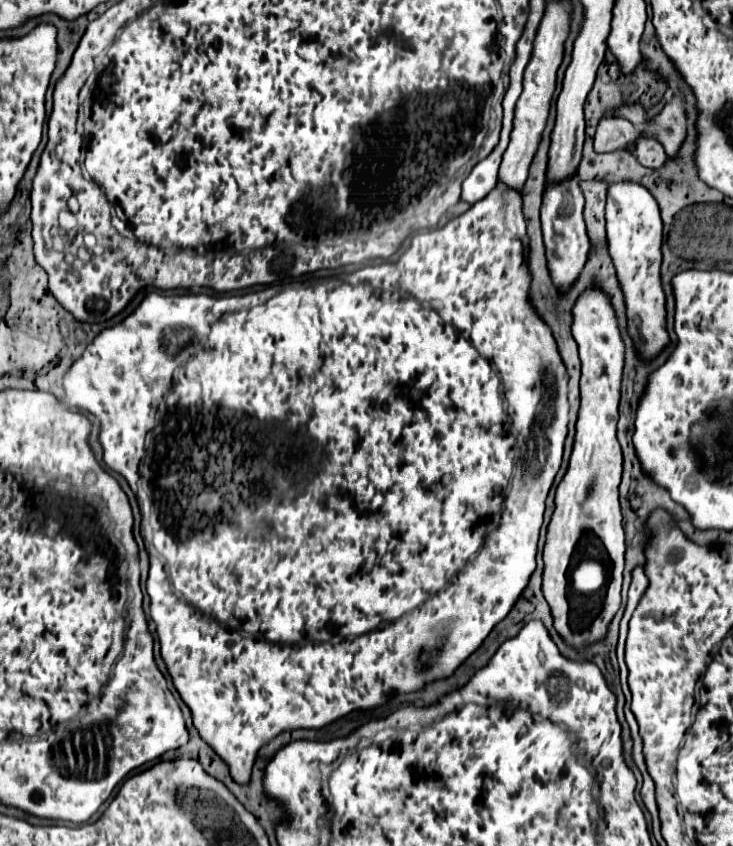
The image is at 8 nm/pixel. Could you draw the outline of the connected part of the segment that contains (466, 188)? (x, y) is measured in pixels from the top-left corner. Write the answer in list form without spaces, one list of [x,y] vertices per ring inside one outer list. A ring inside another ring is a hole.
[[[500,136],[498,146],[492,150],[492,154],[488,158],[484,158],[482,162],[478,162],[474,166],[474,170],[470,172],[470,176],[464,180],[462,184],[462,200],[468,204],[476,204],[478,200],[482,200],[484,196],[488,196],[496,182],[498,182],[498,166],[502,160],[502,154],[508,146],[510,136]]]

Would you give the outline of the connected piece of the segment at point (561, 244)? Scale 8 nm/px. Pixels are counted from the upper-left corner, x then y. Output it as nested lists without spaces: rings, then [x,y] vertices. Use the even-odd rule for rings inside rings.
[[[572,178],[562,184],[552,184],[544,192],[542,234],[546,246],[546,262],[548,262],[548,272],[552,276],[552,284],[556,286],[556,290],[560,290],[560,294],[564,294],[568,288],[574,286],[588,258],[590,242],[584,230],[582,208],[584,208],[584,196],[580,194],[578,178]]]

